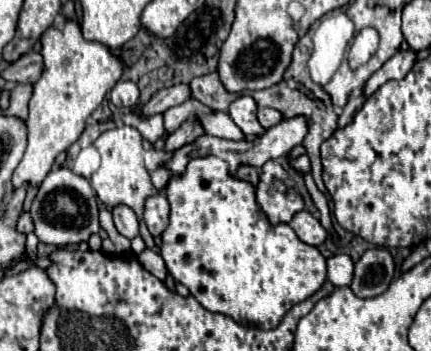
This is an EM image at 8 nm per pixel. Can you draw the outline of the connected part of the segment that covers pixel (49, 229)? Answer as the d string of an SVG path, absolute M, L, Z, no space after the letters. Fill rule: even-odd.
M65 167L53 169L41 183L41 189L31 205L31 217L39 241L55 247L63 247L67 243L81 243L99 231L97 195L85 177L75 175L71 169Z

